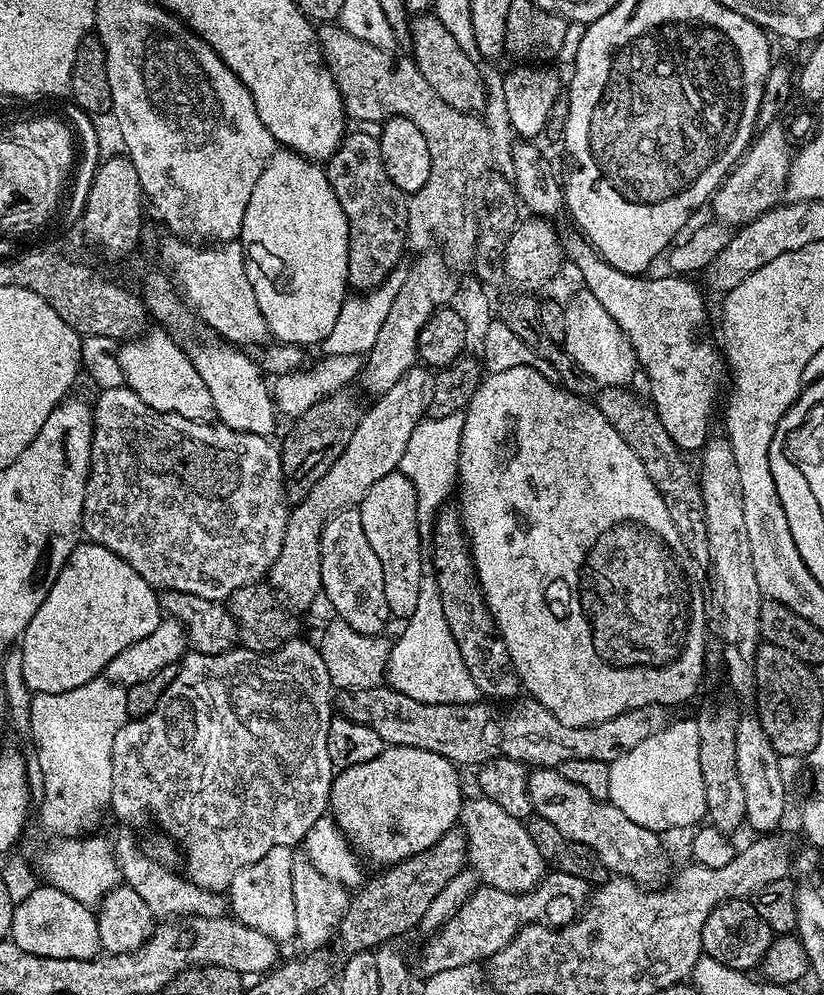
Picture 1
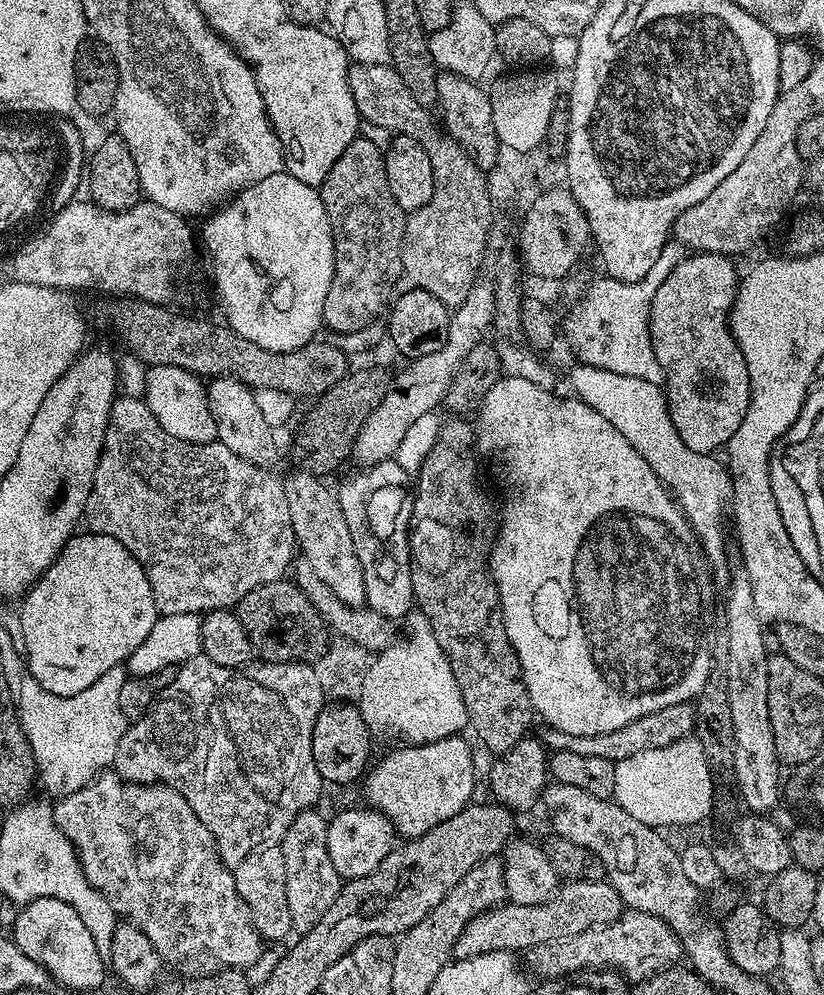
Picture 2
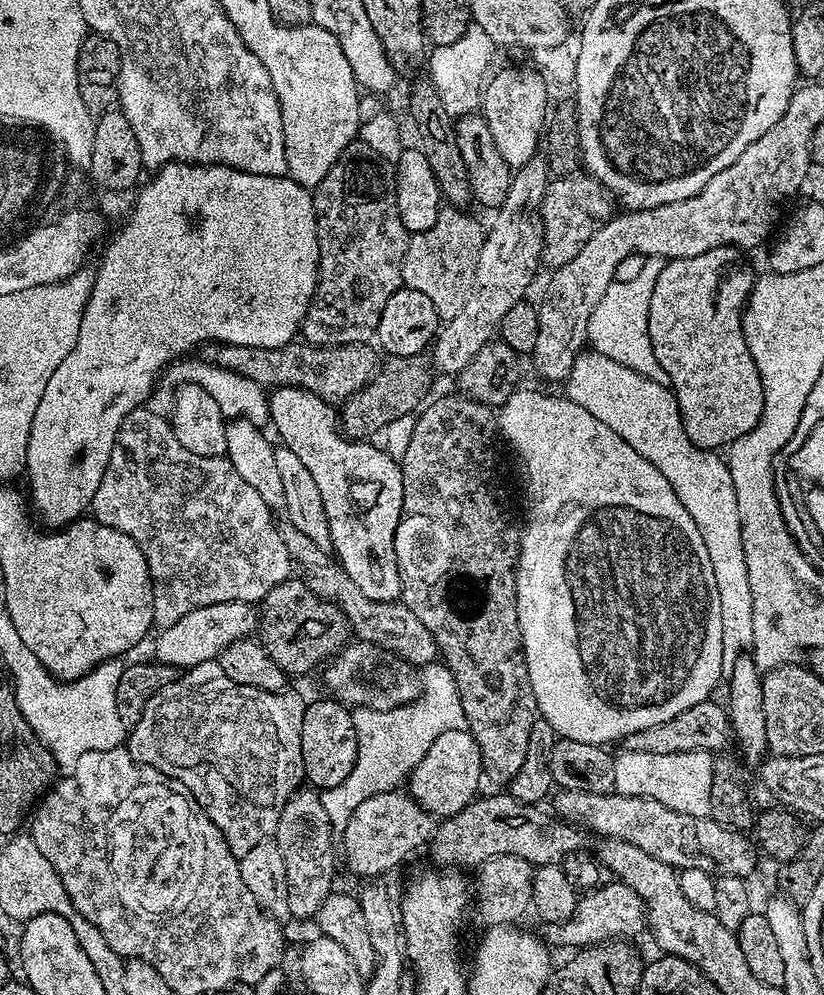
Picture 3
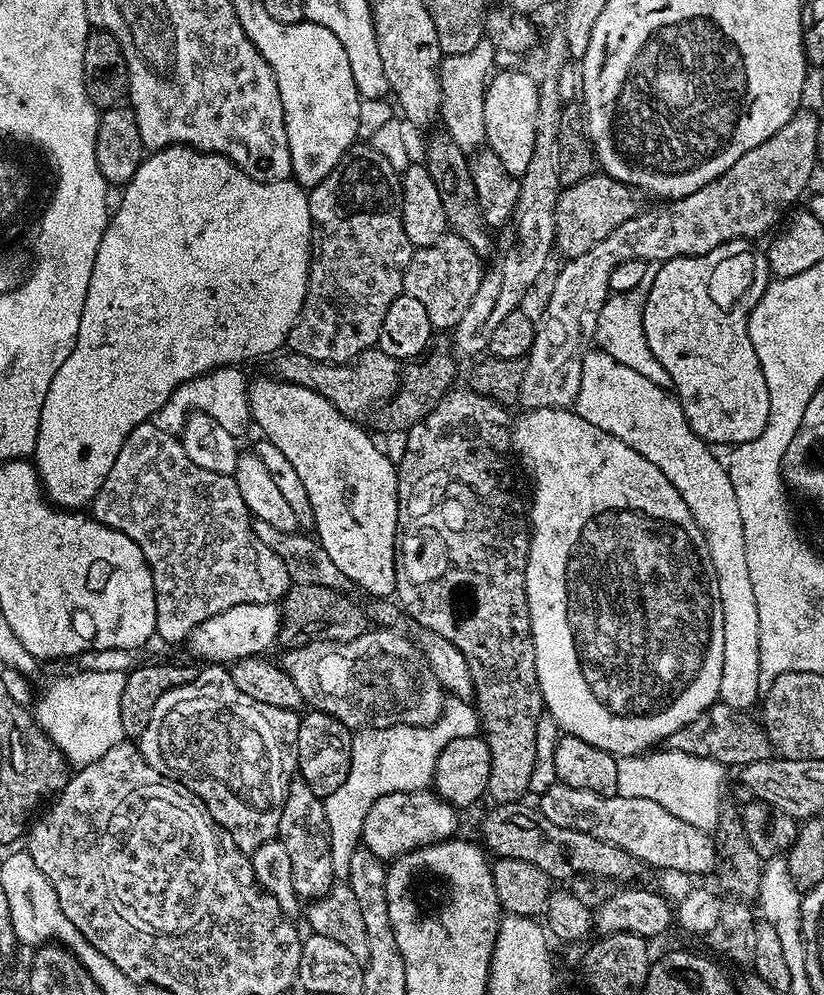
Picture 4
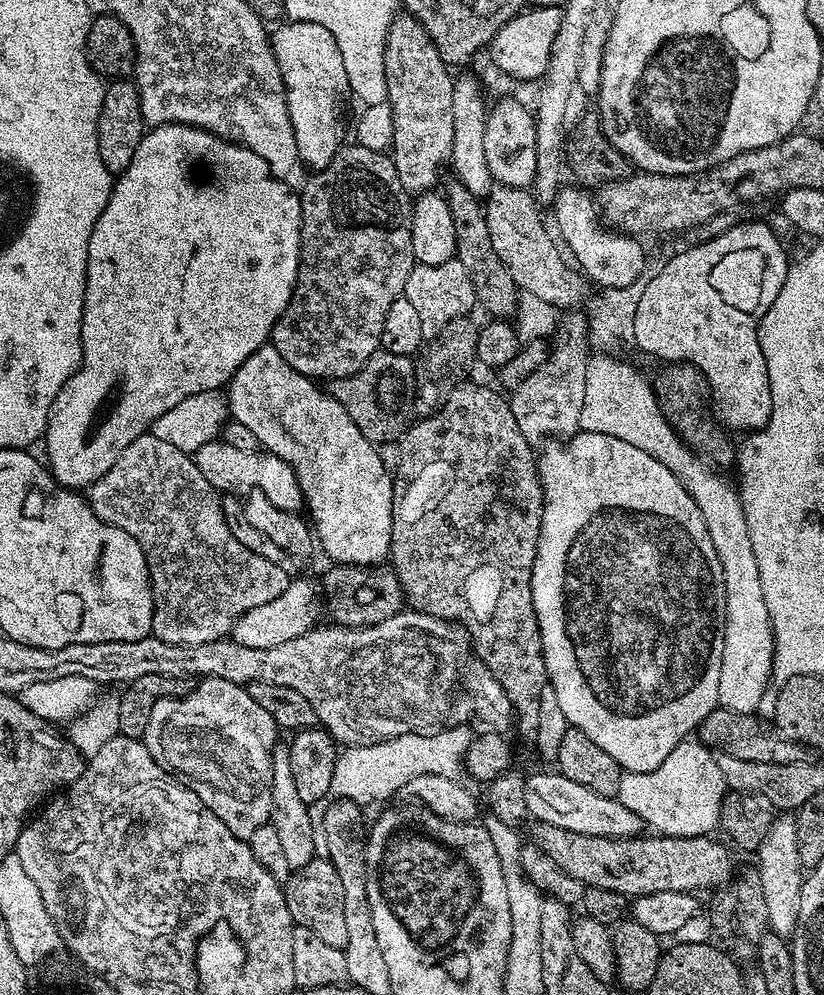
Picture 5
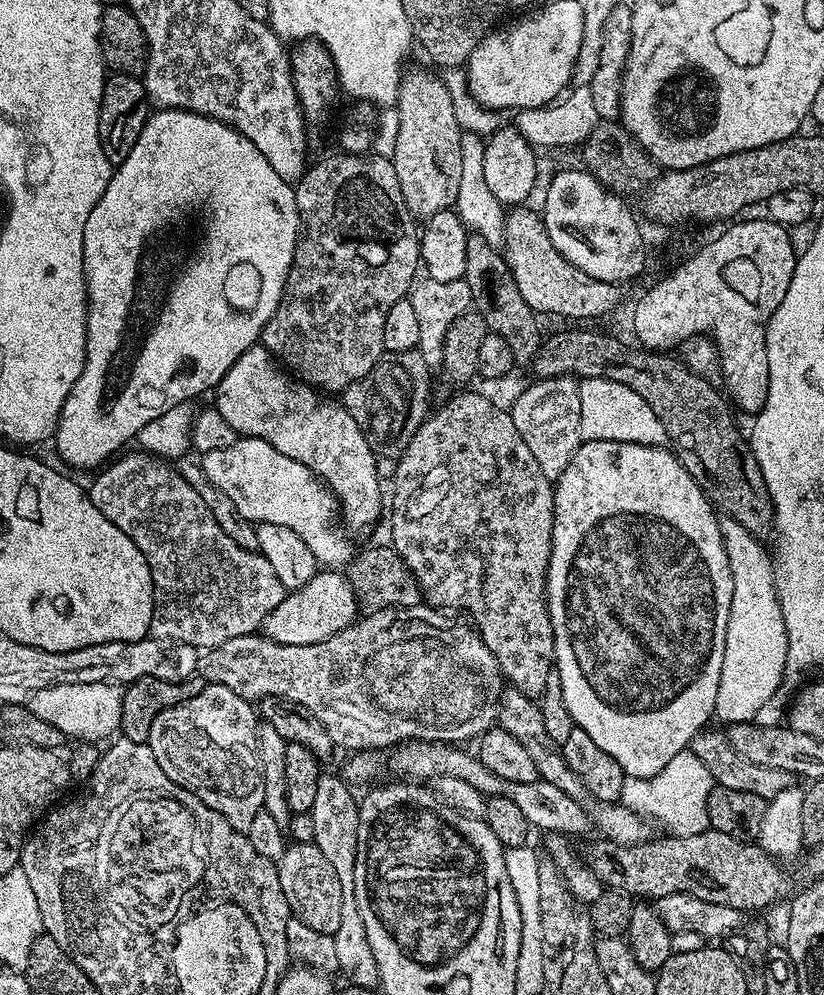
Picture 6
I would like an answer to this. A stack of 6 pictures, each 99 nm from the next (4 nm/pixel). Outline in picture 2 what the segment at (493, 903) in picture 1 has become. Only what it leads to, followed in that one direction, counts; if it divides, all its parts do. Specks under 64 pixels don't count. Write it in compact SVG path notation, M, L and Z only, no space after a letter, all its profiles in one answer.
M607 879L569 880L561 883L558 894L551 896L545 904L518 906L505 902L499 908L478 914L466 926L466 930L458 934L458 942L454 942L452 955L457 960L465 960L491 952L524 954L539 944L554 944L568 940L591 928L614 922L623 911L624 904Z

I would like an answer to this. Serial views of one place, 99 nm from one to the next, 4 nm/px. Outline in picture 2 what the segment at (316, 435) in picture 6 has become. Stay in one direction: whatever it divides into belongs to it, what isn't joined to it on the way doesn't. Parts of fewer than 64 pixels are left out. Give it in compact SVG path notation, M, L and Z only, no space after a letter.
M395 459L383 460L380 464L373 464L360 470L357 476L352 476L345 482L341 488L338 488L340 505L342 512L346 514L346 526L350 526L350 536L354 538L354 548L358 554L358 558L362 562L362 570L364 571L364 581L366 582L367 607L372 611L382 614L387 620L400 622L407 617L408 613L414 608L414 586L412 585L412 547L408 541L412 522L412 501L414 499L414 480L406 470L402 470L402 466L398 466Z

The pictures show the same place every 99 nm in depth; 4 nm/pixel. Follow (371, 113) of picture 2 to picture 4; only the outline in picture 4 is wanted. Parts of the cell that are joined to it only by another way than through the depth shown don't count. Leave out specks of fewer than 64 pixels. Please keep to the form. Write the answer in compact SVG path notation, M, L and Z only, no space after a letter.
M445 234L425 248L416 248L404 271L403 295L418 298L426 306L433 329L451 330L466 314L466 306L474 299L480 285L482 258L465 240L455 234Z

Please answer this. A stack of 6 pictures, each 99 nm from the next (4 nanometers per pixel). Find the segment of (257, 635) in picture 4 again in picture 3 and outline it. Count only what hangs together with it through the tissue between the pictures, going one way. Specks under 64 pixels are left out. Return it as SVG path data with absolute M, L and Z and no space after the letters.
M222 602L214 606L202 606L198 610L190 610L190 614L178 618L178 622L174 622L174 626L163 629L163 631L159 633L160 637L156 640L155 659L159 661L159 663L174 666L178 670L187 670L207 660L216 660L220 652L226 650L226 646L230 646L230 642L249 639L249 637L257 631L257 628L258 612L251 604Z

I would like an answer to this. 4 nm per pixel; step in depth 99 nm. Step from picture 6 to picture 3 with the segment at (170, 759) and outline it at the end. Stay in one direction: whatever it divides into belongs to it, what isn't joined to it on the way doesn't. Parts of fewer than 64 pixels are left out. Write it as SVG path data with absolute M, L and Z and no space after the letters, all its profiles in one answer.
M207 660L198 666L187 669L183 674L177 675L173 684L166 686L158 694L154 694L154 698L150 698L150 702L146 702L146 710L142 714L142 718L127 733L126 747L135 763L156 768L162 774L182 782L182 786L186 786L192 797L199 802L201 810L208 815L210 822L214 822L214 826L222 834L224 841L228 843L228 848L233 851L235 856L242 857L250 854L250 850L254 850L254 846L271 841L275 837L278 818L282 814L286 802L305 783L304 763L302 762L302 718L305 707L306 700L303 700L296 692L291 692L291 690L267 692L261 688L242 686L238 682L226 678L226 670L222 670L222 666L216 660Z

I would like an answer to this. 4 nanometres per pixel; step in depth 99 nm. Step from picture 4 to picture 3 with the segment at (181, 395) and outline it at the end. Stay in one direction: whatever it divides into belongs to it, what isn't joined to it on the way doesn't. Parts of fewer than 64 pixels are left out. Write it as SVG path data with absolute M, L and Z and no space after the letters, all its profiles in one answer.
M184 358L165 367L156 387L152 390L152 395L146 401L149 410L165 418L171 417L176 389L181 388L183 384L193 384L204 390L218 404L218 410L225 418L248 420L257 426L264 426L264 424L269 423L269 393L261 384L250 382L250 378L242 378L237 372L222 370L202 358L192 359Z

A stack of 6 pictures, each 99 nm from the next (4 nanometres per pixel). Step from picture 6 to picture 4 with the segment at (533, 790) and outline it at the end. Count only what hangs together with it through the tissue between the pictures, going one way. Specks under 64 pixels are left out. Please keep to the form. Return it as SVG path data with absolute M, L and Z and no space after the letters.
M557 781L554 786L542 792L538 800L540 812L550 822L610 842L646 866L648 864L686 874L704 874L717 867L718 848L713 835L675 817L665 807L659 806L658 802L648 798L626 798L619 794L598 795Z

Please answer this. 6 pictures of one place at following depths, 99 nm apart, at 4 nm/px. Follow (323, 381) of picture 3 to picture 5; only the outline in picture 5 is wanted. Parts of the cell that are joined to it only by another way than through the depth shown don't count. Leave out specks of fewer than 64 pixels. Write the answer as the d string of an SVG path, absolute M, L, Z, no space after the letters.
M383 350L376 352L358 374L331 381L330 394L350 414L354 426L366 434L370 443L379 446L395 441L404 435L414 416L416 366L413 357Z

